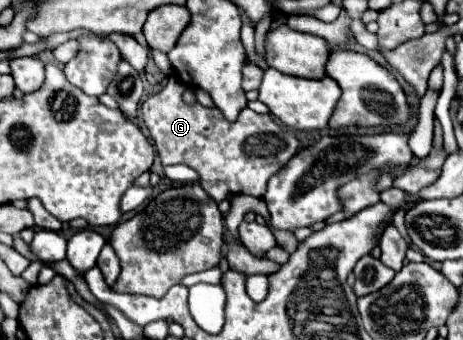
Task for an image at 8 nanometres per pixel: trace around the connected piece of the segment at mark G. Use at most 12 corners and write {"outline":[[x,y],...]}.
{"outline":[[185,84],[141,104],[161,164],[215,202],[263,198],[297,152],[269,114],[187,106]]}

